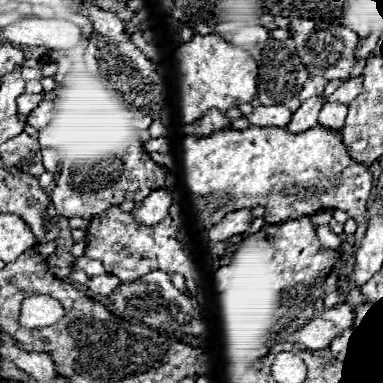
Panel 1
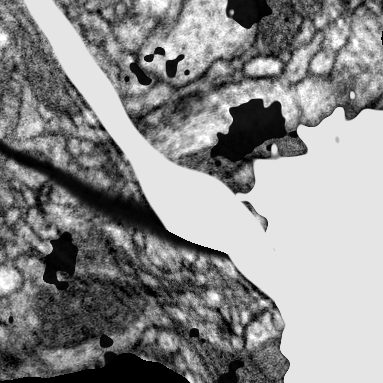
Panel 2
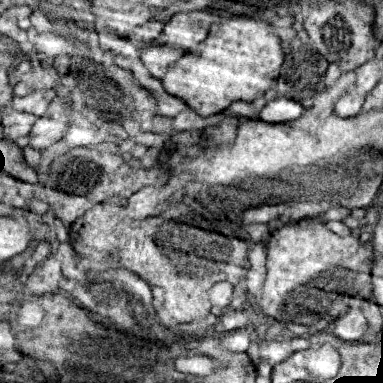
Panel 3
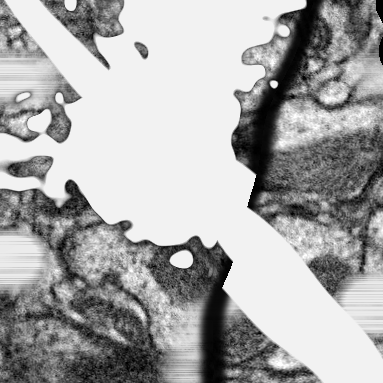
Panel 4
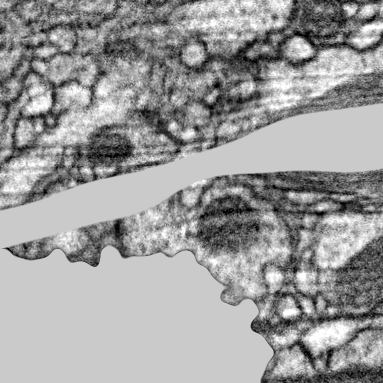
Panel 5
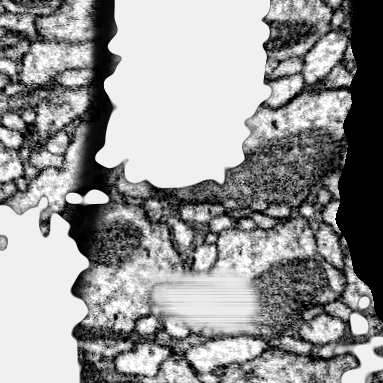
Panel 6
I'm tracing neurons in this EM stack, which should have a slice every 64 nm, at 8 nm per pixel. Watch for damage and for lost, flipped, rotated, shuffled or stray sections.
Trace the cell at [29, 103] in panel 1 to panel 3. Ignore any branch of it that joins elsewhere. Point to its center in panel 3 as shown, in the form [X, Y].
[36, 104]

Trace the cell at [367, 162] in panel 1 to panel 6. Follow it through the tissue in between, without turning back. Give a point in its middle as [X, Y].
[340, 78]

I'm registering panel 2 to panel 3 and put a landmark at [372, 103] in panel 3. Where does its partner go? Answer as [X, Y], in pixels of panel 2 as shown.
[346, 58]

